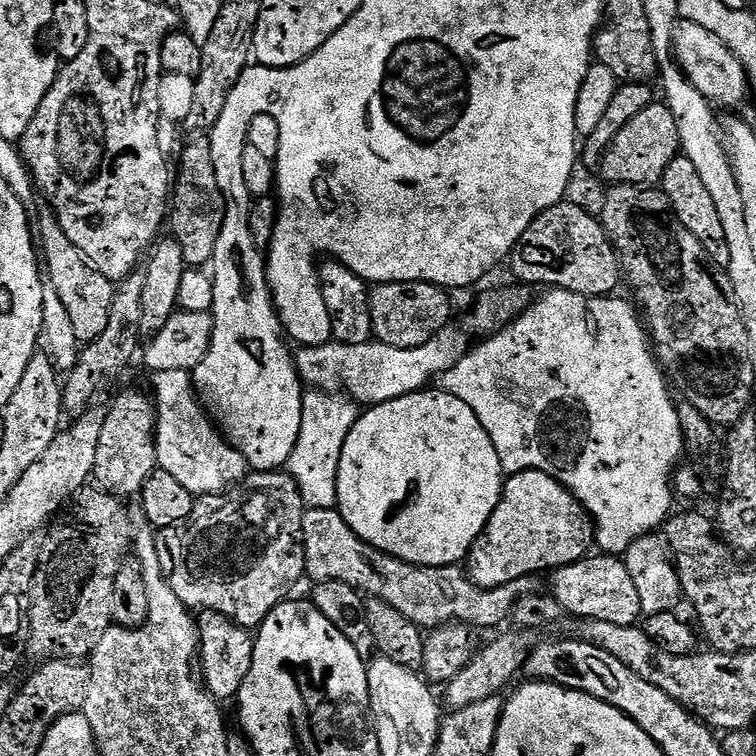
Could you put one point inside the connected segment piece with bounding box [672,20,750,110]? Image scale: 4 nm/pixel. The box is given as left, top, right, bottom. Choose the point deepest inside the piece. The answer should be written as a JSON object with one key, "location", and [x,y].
{"location":[715,71]}

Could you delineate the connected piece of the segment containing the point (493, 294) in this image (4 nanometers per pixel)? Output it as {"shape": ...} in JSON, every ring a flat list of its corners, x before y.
{"shape":[[512,282,509,288,492,288,476,300,476,305,461,318,460,324,449,322,430,342,413,348,386,346,379,342,337,344,329,342,313,348,301,347,295,353,296,369,303,383,312,390,347,390,361,405,371,406,423,392,428,384,449,372,481,338,495,336,501,328,514,323,531,306,534,299,529,285]]}

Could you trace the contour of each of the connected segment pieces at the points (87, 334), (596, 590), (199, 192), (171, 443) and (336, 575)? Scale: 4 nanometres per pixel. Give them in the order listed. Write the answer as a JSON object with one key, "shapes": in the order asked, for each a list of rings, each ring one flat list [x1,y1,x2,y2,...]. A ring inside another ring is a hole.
{"shapes":[[[47,206,41,208,38,244,42,249,43,261,46,263,47,277,58,290,62,306,66,306,66,311,70,314,76,339,87,342,98,338,98,334,106,330,106,322,110,319,110,306,116,293,113,281,106,279,93,264,88,263,87,258,78,250,78,246,74,246,74,242,66,238,66,230,62,230,55,212]],[[589,554,578,562,555,569,550,579,550,595,560,603,569,617,614,622,614,626,630,626,641,619,642,601,638,598,638,589,634,586,634,578,630,578,630,570,626,570,619,556]],[[196,134,188,145,183,145,180,156,180,177,175,177,174,191,170,196,171,235,182,246,182,258,193,269,211,265,212,255,222,231,224,202,214,174,213,155,210,154,208,136],[204,264,204,265,203,265]],[[166,370,151,377,156,391,156,462,199,498,237,487,250,469,243,454,229,444,197,399,193,377,182,370]],[[308,508,304,516,304,548,305,570,307,579,312,582,346,582,346,586,367,594,373,600,390,602,394,610,406,614,410,622,414,622,422,630,440,628,444,624,459,622,467,624,473,629,496,628,503,620,507,621,512,615,512,608,518,598,526,598,526,594,541,591,541,577,539,575,518,578,506,586,497,588,480,588,467,574,463,567,451,564,450,566,418,566,405,560,394,558,385,552,378,552,370,546,342,518,336,508]]]}

